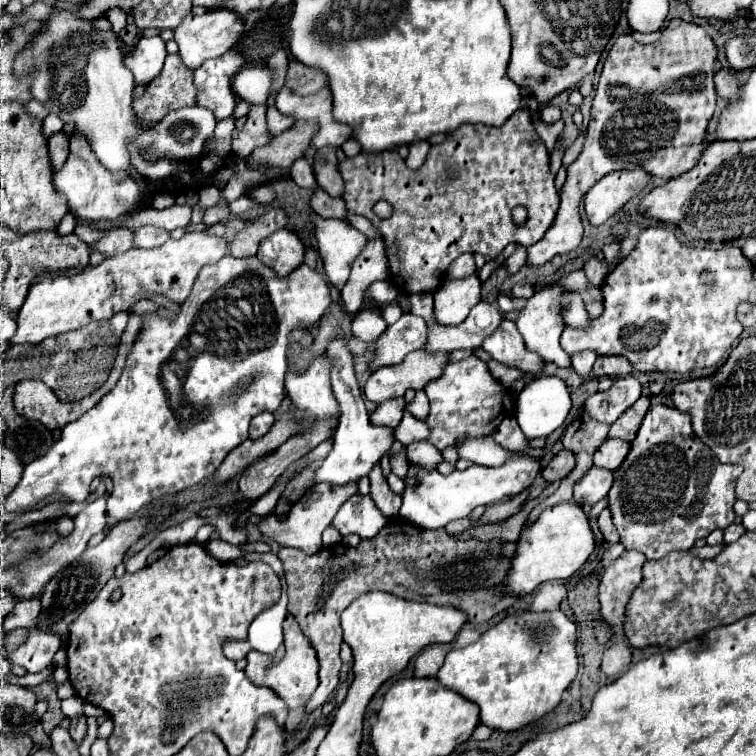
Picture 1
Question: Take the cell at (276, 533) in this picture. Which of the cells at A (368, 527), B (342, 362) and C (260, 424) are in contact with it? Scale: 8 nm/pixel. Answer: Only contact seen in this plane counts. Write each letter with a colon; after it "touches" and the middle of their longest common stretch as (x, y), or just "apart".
A: touches (341, 506)
B: touches (336, 484)
C: apart

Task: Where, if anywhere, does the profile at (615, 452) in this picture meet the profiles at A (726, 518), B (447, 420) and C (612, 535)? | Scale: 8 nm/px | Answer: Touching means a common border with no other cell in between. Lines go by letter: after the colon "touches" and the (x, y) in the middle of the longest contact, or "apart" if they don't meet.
A: touches (624, 459)
B: apart
C: apart

